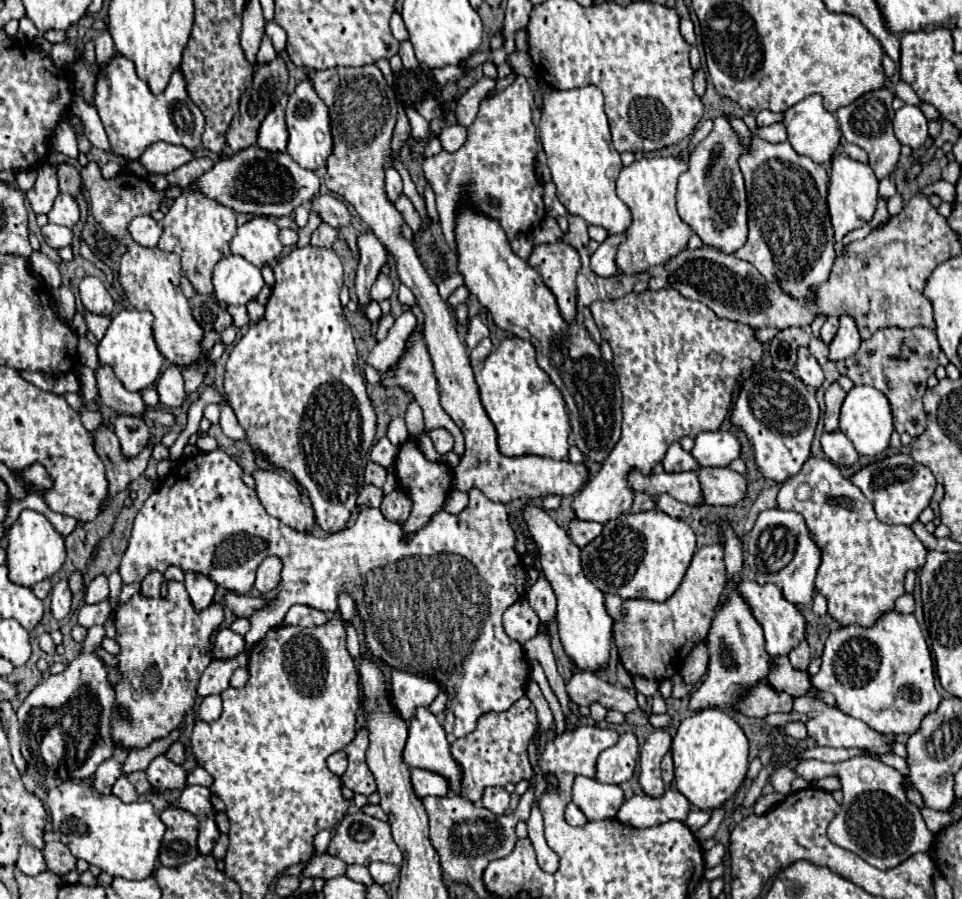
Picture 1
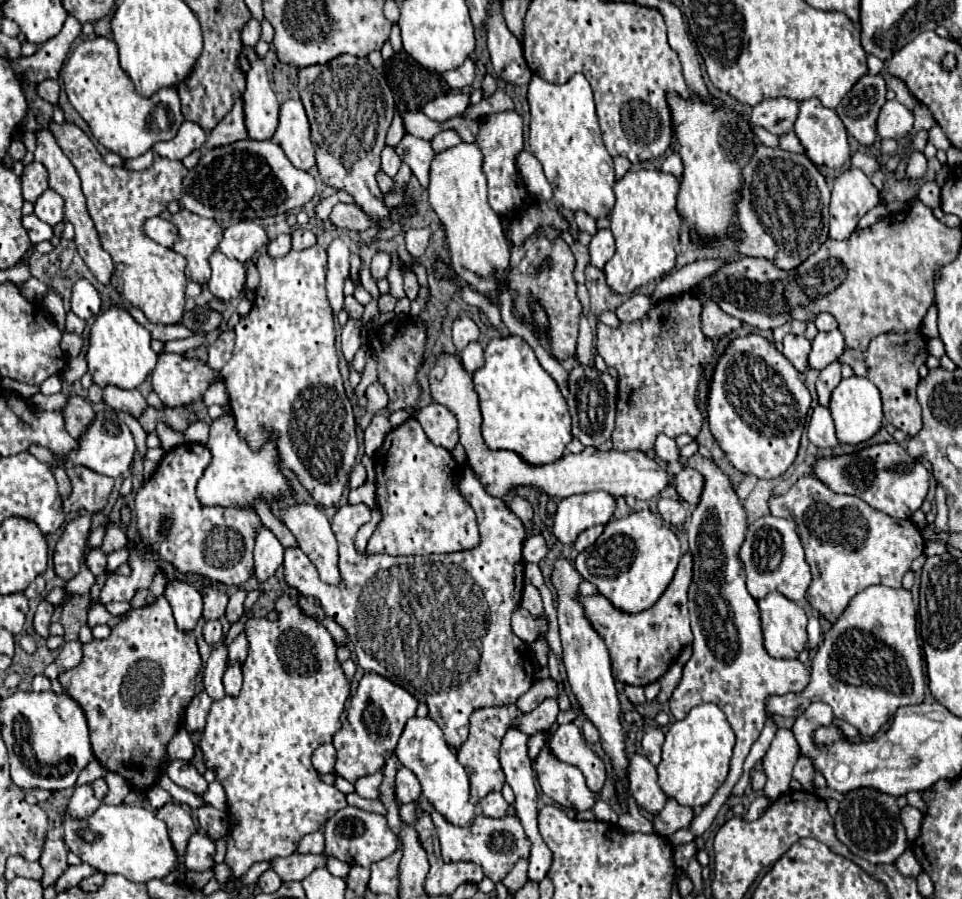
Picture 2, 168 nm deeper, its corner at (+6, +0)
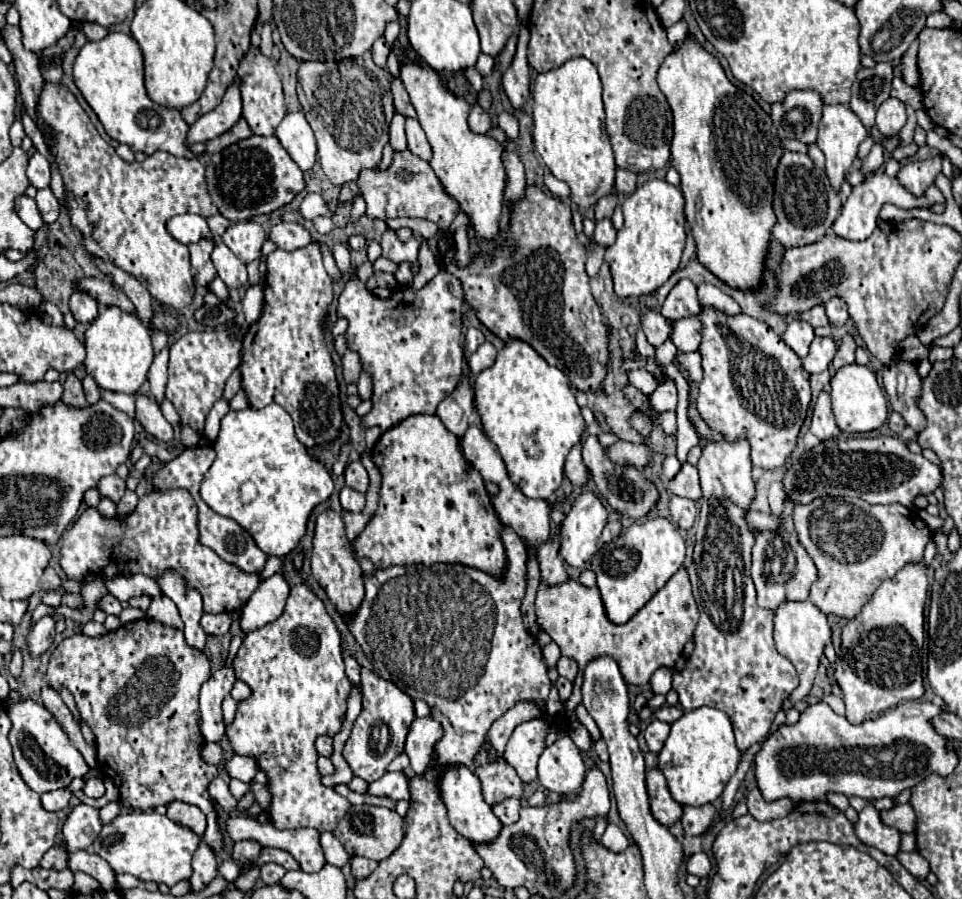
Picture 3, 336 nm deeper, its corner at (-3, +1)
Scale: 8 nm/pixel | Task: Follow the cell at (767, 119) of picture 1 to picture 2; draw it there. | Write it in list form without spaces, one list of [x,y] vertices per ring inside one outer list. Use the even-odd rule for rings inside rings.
[[[776,97],[776,99],[762,101],[752,111],[752,123],[758,127],[764,127],[776,137],[782,137],[794,131],[798,107],[800,107],[800,101],[794,101],[788,97]]]

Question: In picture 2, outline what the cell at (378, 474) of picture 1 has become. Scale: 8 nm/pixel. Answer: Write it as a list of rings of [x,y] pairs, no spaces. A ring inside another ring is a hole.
[[[358,463],[358,465],[354,465],[354,469],[350,473],[350,489],[358,489],[360,485],[364,485],[364,481],[366,481],[366,471],[364,471],[364,465]]]

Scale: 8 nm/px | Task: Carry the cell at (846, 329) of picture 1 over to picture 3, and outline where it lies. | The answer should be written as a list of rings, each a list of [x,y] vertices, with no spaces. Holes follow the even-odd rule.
[[[833,336],[815,338],[811,342],[811,350],[809,350],[807,358],[803,358],[803,370],[807,370],[809,374],[827,370],[827,366],[831,364],[831,360],[835,356],[835,350],[837,350],[837,344],[835,344]]]

